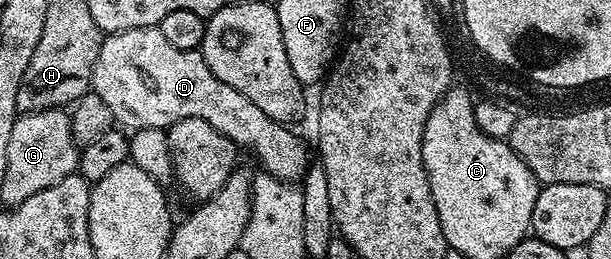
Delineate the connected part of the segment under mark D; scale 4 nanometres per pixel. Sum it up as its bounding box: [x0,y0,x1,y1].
[91,26,309,182]

